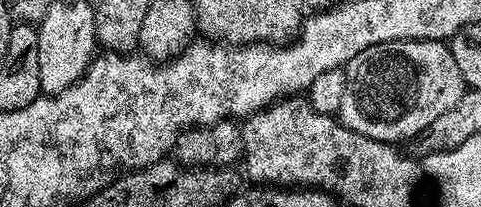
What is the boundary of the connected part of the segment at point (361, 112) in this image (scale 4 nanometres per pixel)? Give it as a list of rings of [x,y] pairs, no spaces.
[[[390,41],[365,47],[361,55],[353,55],[343,69],[345,95],[337,114],[345,127],[369,139],[388,143],[409,142],[425,131],[435,119],[449,111],[461,99],[465,86],[461,71],[453,60],[450,48],[442,41]]]

